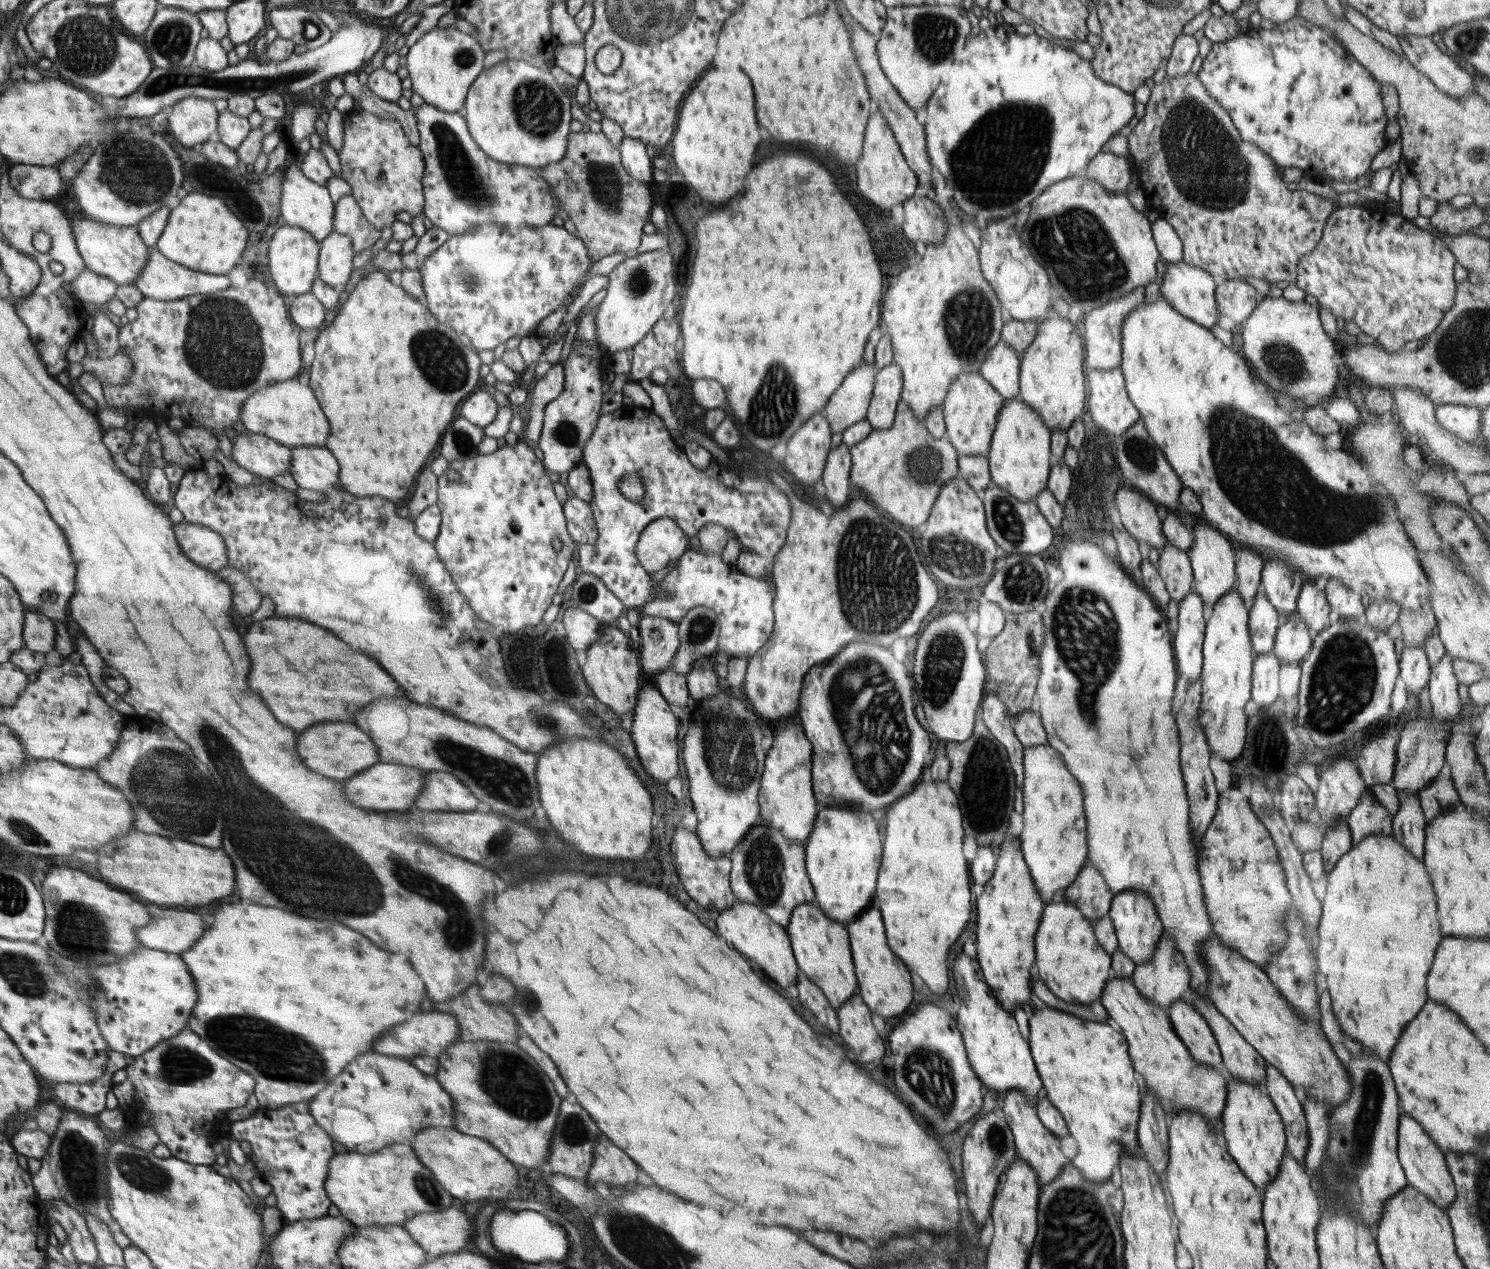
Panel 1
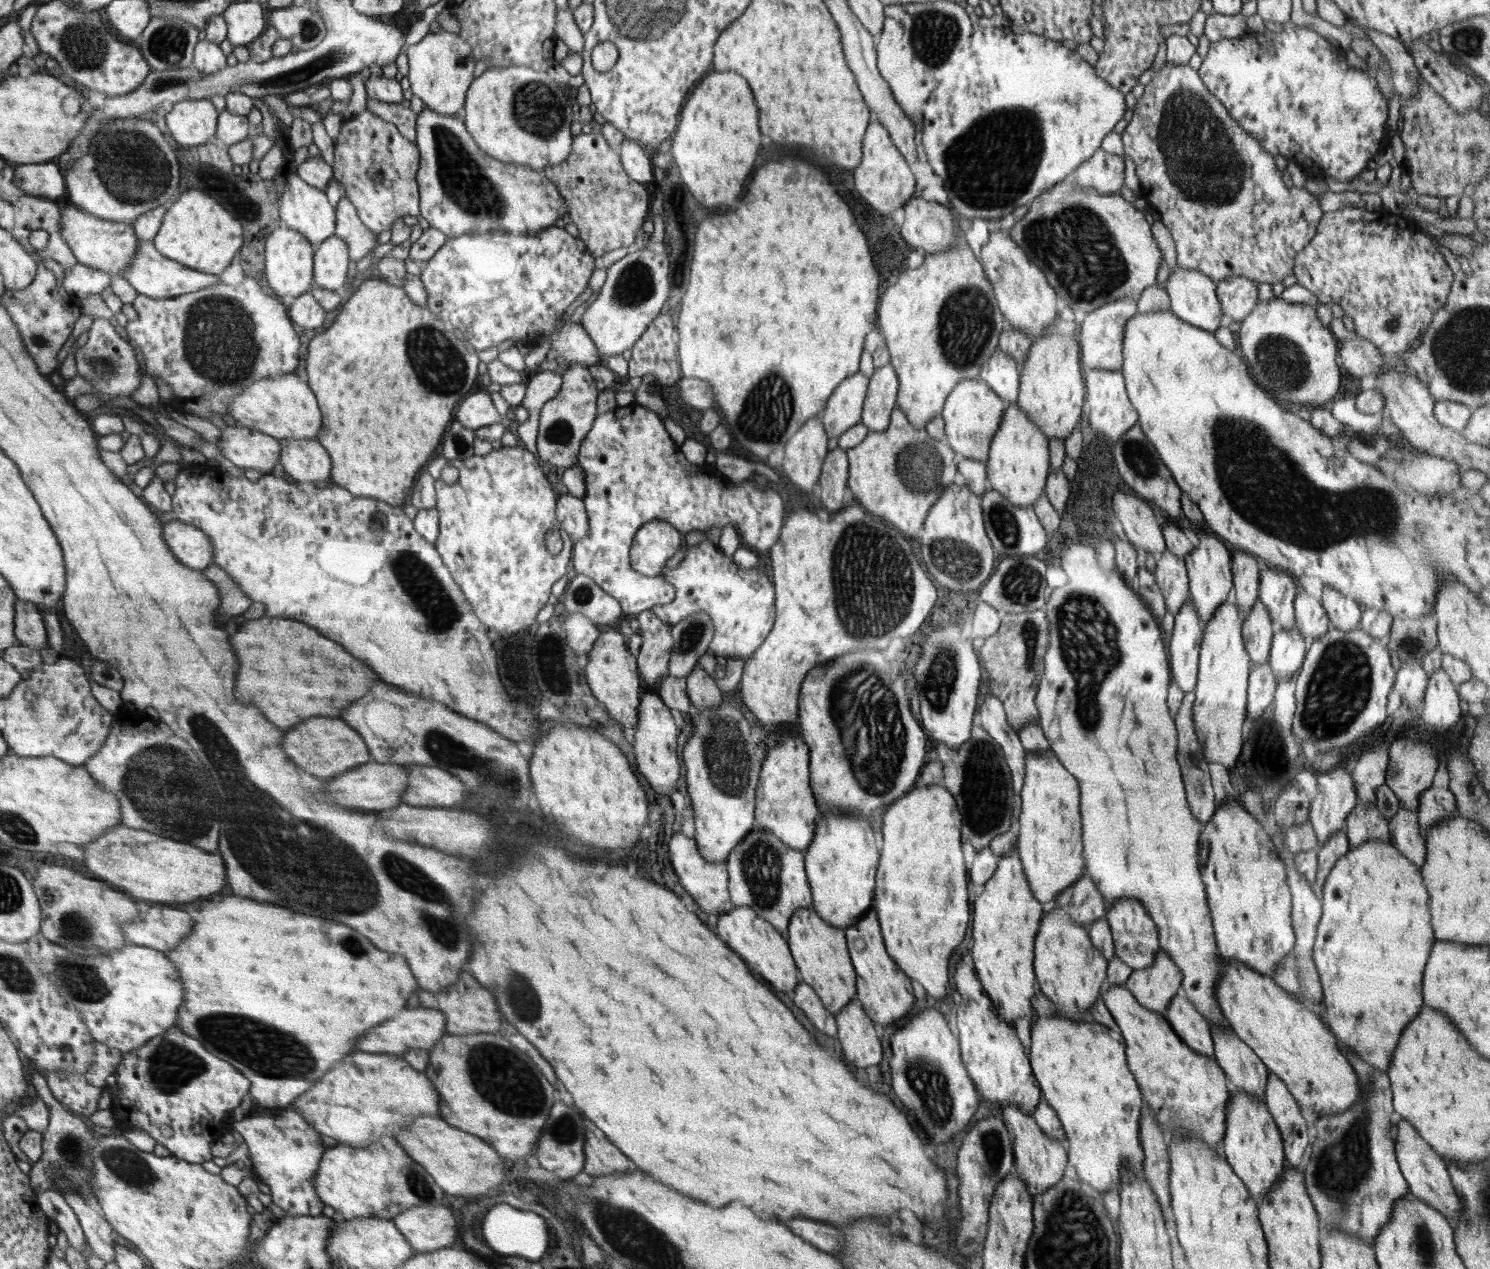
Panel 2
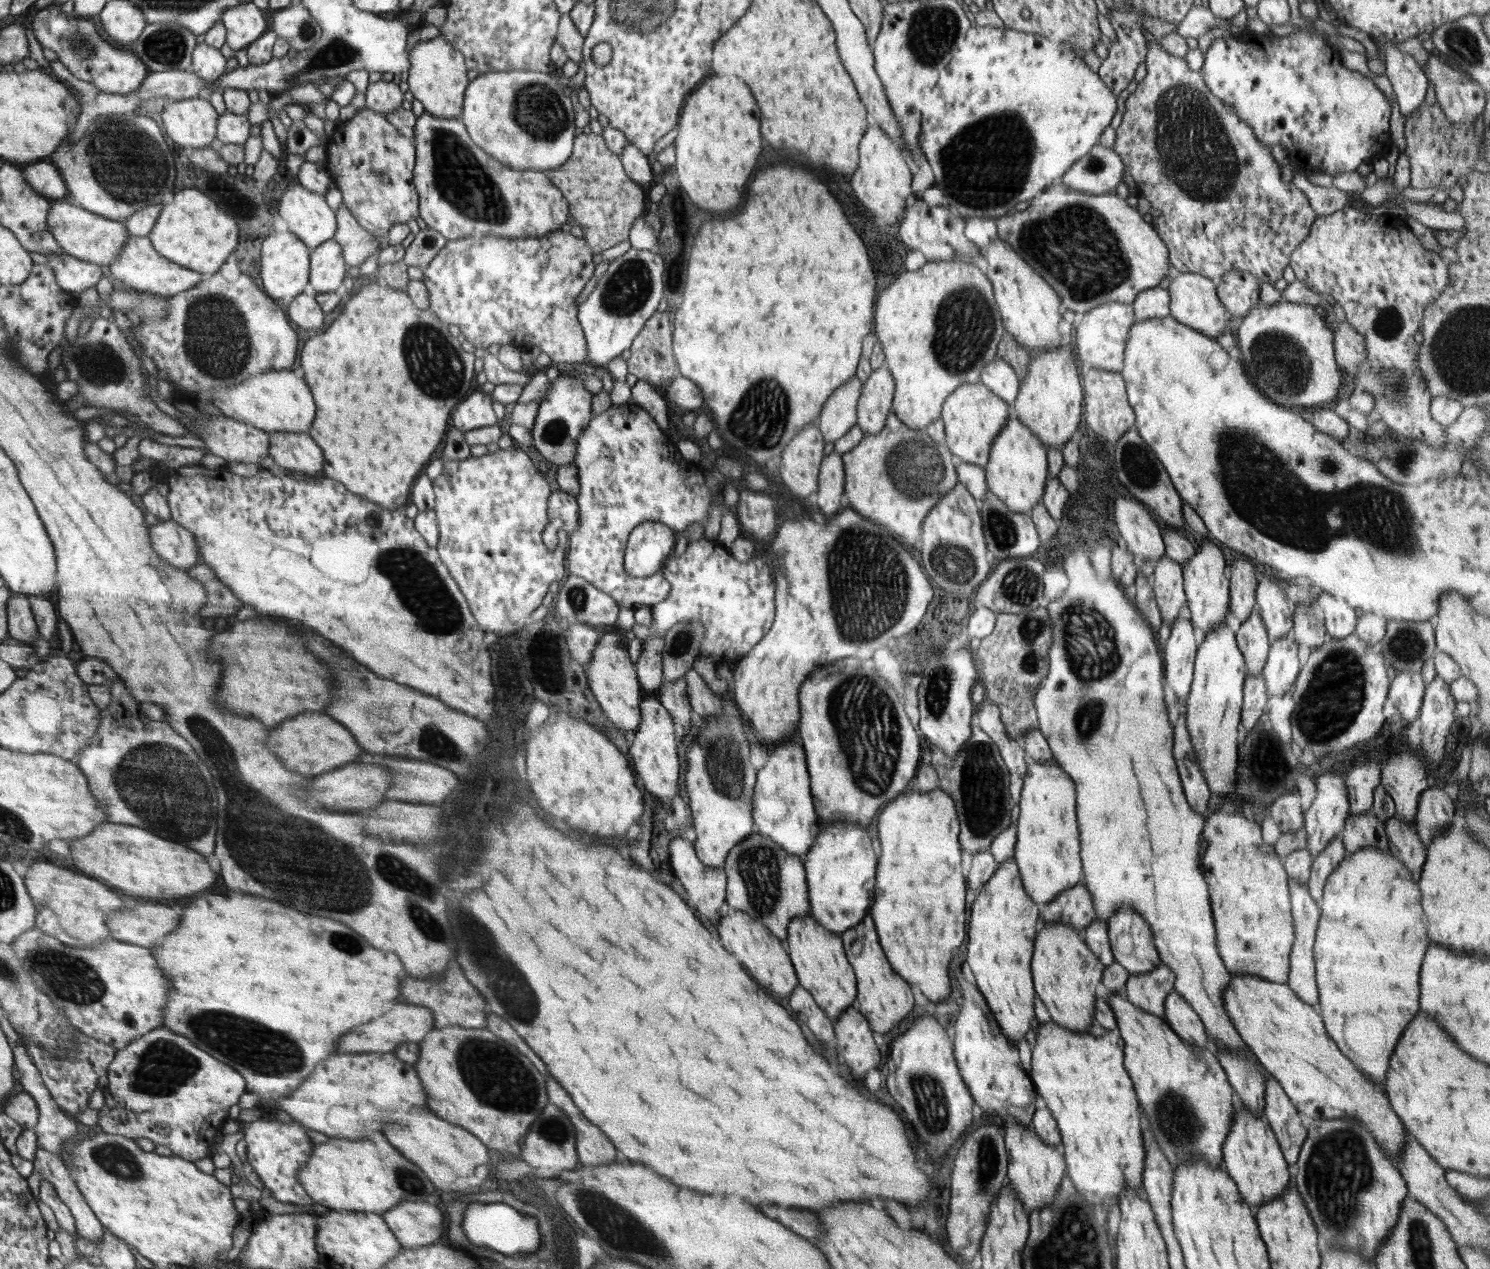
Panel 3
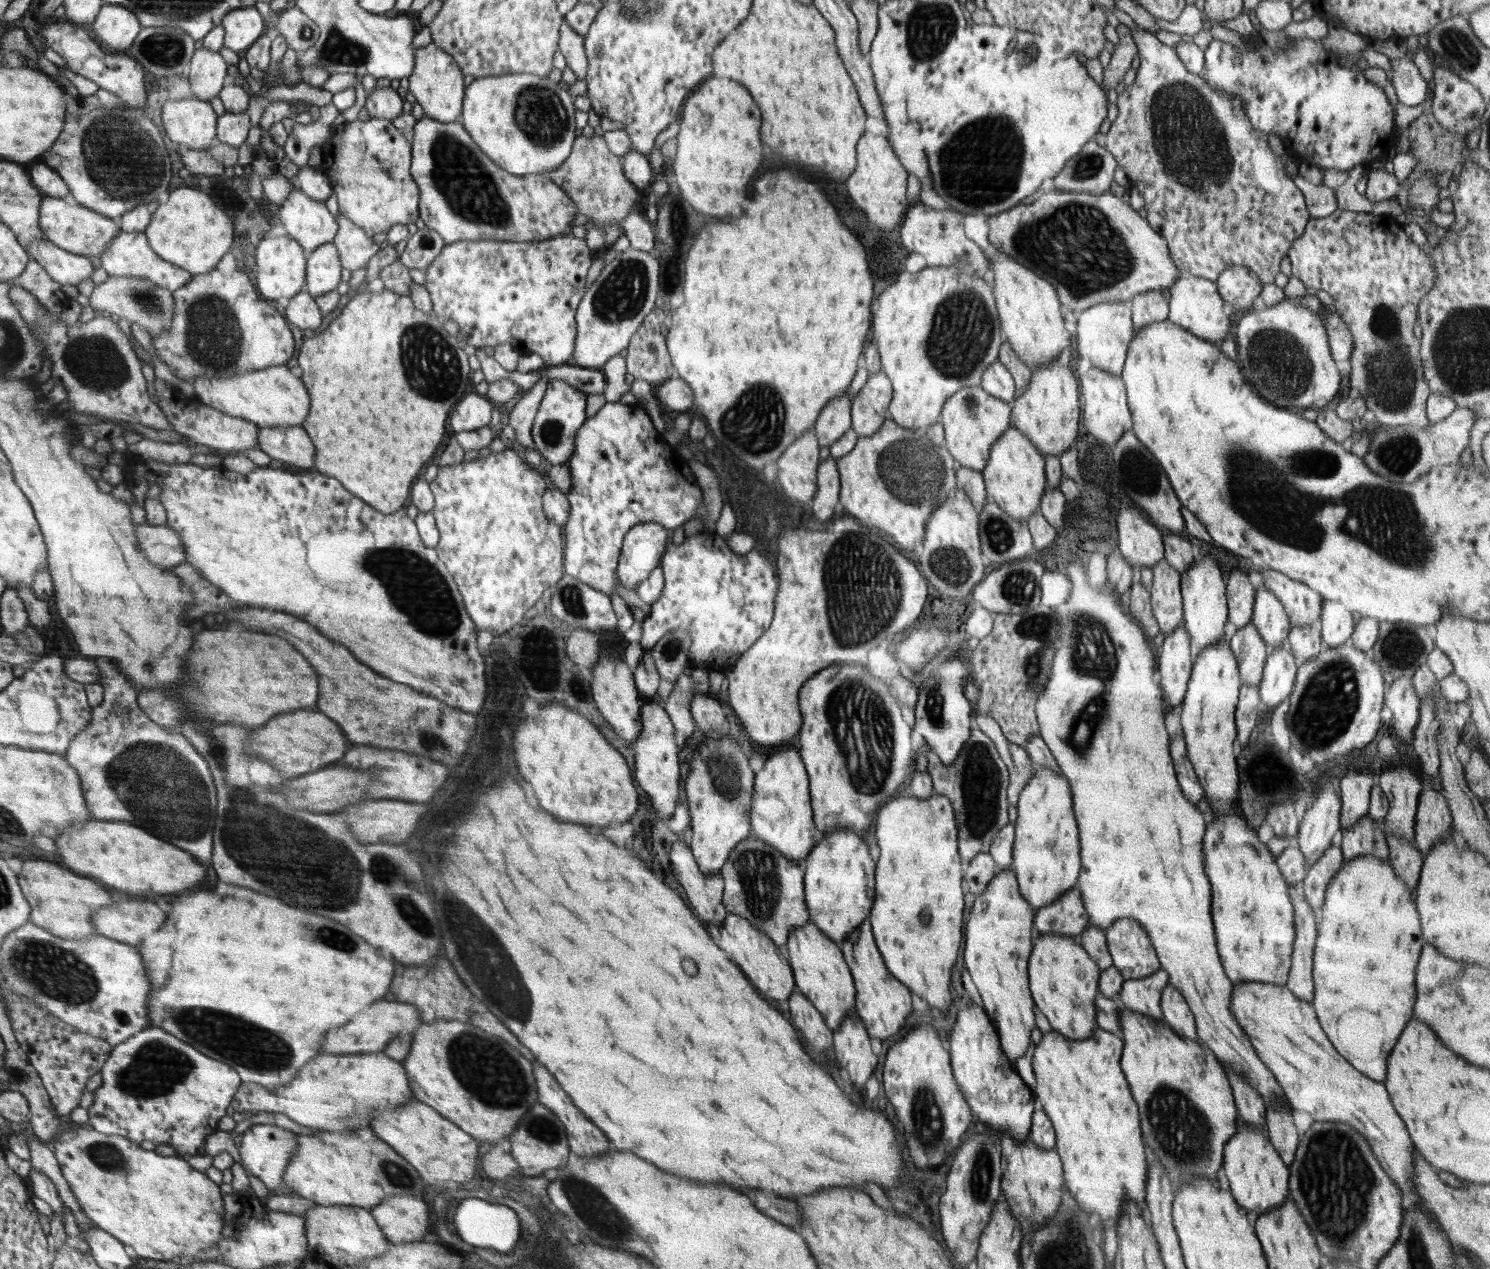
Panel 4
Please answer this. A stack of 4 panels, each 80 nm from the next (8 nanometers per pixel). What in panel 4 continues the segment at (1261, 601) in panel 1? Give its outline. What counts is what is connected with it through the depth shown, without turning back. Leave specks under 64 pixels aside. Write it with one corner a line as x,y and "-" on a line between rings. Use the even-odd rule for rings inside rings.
1250,621
1239,628
1229,645
1239,666
1242,685
1260,684
1268,652
1256,625

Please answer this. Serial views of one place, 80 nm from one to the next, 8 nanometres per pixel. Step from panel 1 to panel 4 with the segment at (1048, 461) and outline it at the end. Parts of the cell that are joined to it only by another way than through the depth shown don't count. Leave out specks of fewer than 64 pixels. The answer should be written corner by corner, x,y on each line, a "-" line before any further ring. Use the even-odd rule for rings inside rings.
1016,427
1008,428
993,444
982,473
988,498
994,499
1010,518
1024,522
1038,510
1047,487
1045,456

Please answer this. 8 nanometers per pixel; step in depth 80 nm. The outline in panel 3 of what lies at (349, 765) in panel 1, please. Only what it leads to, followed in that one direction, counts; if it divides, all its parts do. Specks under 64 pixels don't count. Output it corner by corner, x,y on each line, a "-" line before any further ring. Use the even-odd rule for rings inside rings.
306,712
306,716
296,716
294,720
286,720
286,724
280,724
274,730
274,736
270,736
270,748
274,748
270,752
278,752
276,755
286,766
294,768
292,772
309,778
336,771
336,768
354,762
362,754
362,748
342,724
338,724
330,716
310,712

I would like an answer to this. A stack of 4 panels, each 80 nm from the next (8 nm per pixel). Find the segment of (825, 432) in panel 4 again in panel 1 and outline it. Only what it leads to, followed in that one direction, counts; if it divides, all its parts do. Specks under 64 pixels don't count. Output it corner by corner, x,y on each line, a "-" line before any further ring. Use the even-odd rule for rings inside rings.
863,361
854,368
832,394
824,408
833,433
843,432
849,426
866,418
872,400
878,369

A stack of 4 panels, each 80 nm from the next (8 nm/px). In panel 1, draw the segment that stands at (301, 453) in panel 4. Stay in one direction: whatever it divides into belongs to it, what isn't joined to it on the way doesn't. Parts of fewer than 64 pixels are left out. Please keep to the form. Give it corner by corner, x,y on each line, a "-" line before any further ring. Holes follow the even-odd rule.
326,446
292,448
291,478
300,488
330,492
340,488
336,458

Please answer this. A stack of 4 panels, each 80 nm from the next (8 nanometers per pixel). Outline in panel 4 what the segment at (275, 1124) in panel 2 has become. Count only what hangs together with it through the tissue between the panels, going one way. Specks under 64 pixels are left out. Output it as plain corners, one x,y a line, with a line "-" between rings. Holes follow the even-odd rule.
255,1124
244,1132
242,1145
238,1148
246,1170
260,1178
270,1193
277,1196
295,1194
285,1183
285,1170
299,1145
297,1137
296,1133
290,1131
290,1129
284,1129
284,1126

